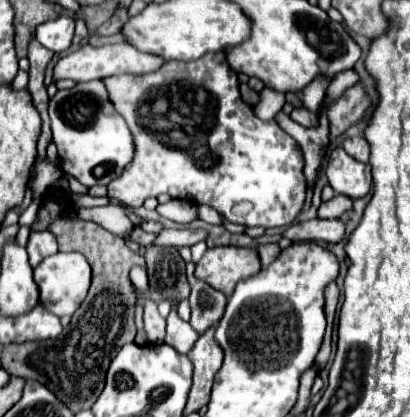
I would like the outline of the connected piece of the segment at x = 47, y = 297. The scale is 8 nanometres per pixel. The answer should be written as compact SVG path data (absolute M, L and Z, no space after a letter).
M57 252L53 256L47 256L47 260L43 260L33 270L33 278L39 286L43 306L47 306L47 310L53 310L53 314L57 316L71 316L87 296L91 282L91 268L87 258L79 252Z

